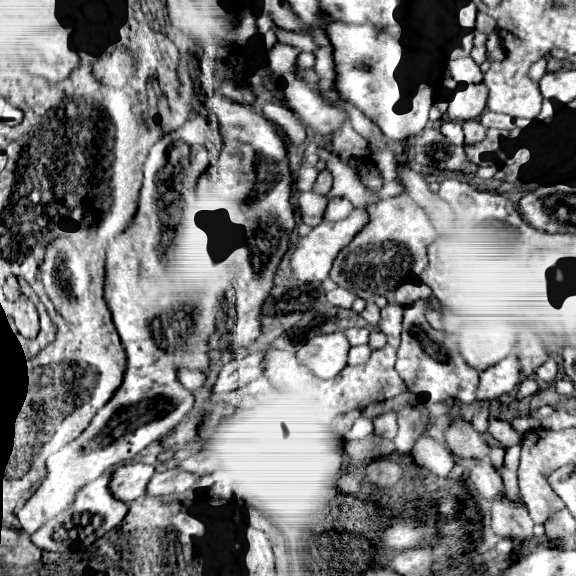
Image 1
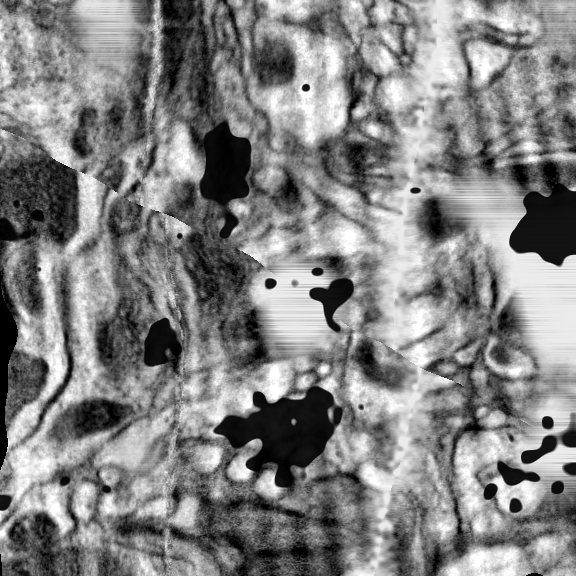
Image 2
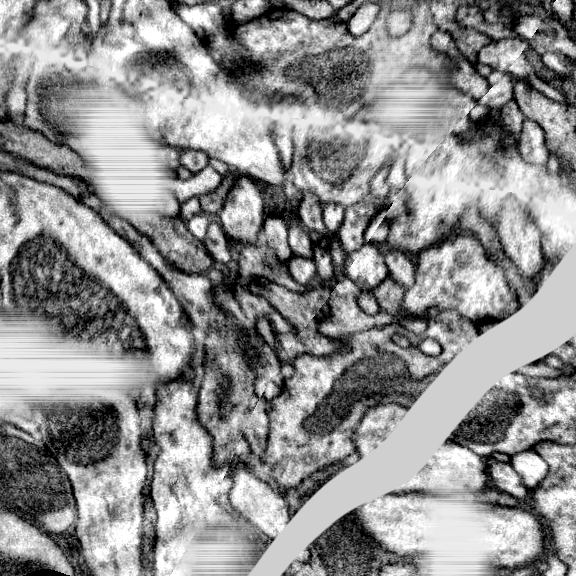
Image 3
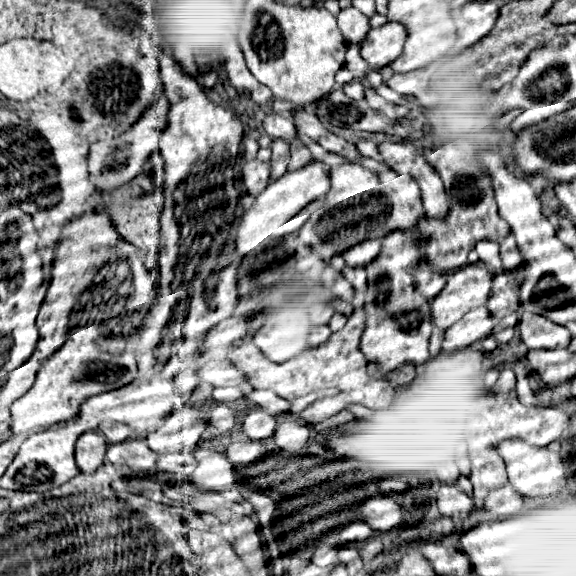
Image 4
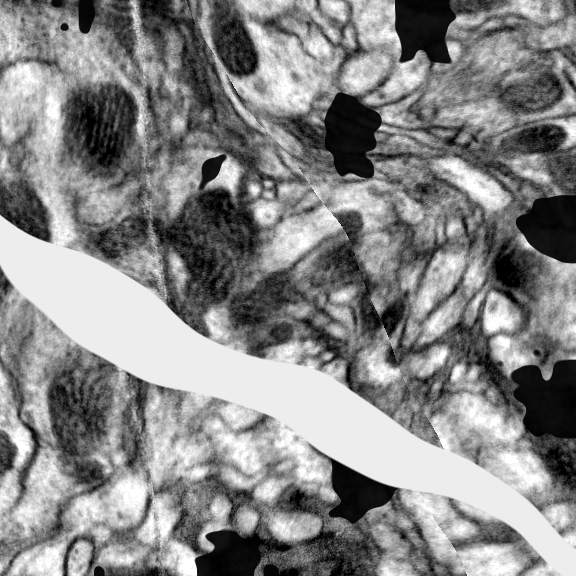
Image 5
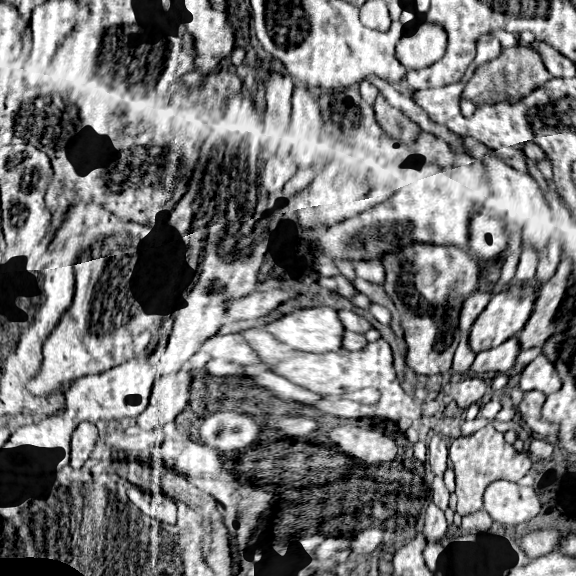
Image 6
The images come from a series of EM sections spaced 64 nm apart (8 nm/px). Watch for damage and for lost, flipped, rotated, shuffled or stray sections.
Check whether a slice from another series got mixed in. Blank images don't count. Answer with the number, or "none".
3

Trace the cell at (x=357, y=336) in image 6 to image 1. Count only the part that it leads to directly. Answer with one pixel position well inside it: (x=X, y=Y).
(x=358, y=355)

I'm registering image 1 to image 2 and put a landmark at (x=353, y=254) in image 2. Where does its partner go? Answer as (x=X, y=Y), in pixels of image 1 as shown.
(x=420, y=240)

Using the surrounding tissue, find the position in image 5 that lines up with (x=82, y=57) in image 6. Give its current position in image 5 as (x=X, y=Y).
(x=49, y=128)

